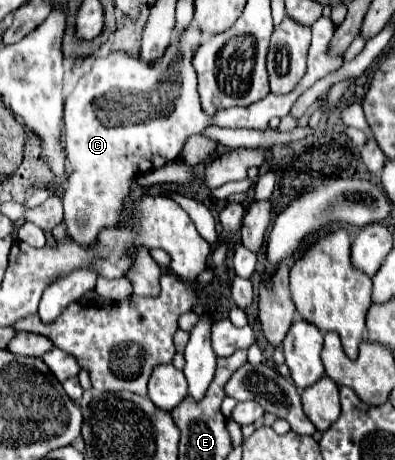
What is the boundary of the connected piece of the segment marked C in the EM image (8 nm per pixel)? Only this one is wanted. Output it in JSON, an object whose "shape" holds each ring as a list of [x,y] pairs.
{"shape":[[[321,17],[312,25],[307,73],[291,93],[269,93],[247,107],[221,109],[215,117],[207,117],[199,105],[197,75],[191,65],[191,49],[201,41],[201,33],[195,23],[191,23],[183,35],[173,37],[157,65],[147,65],[125,53],[97,57],[91,71],[79,79],[73,93],[65,99],[65,151],[71,175],[63,197],[63,221],[67,223],[69,235],[79,243],[93,243],[103,227],[121,223],[123,201],[129,195],[131,179],[175,161],[187,137],[201,133],[205,127],[219,125],[263,131],[269,127],[273,117],[285,117],[293,103],[317,79],[341,67],[341,57],[327,55],[333,31],[335,27],[329,17]]]}

